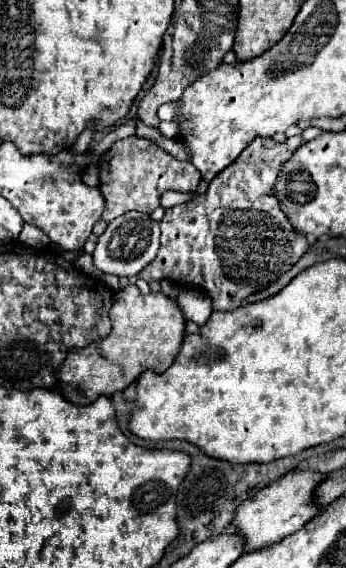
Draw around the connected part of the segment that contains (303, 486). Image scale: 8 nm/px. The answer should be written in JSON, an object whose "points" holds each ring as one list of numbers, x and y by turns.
{"points":[[294,470,272,482,264,490,256,492,252,498,244,500,234,512,234,528,236,534,244,540,244,552,256,552,274,546,282,538,298,532,312,516,318,514,320,508,314,504,314,488,324,476,310,470]]}

